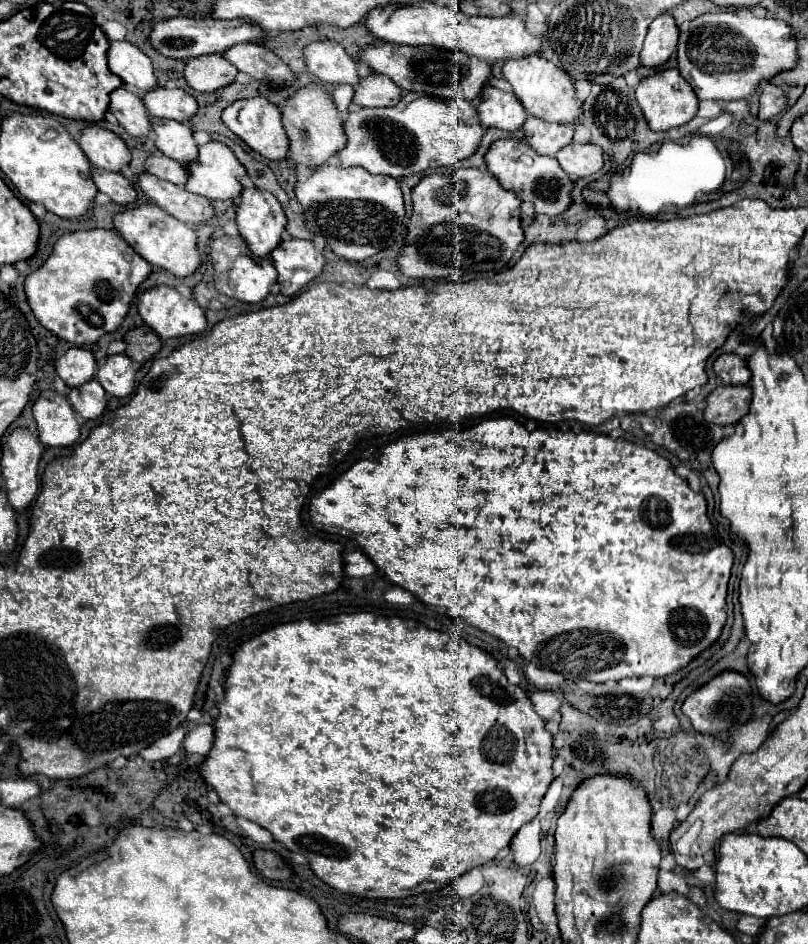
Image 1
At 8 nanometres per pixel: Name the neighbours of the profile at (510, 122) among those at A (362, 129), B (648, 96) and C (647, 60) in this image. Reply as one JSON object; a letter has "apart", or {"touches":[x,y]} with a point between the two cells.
{"A":{"touches":[477,116]},"B":"apart","C":"apart"}

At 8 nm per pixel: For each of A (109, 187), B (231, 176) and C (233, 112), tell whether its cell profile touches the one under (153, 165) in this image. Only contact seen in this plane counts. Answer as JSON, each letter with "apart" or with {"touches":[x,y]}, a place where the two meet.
{"A":"apart","B":{"touches":[188,176]},"C":"apart"}

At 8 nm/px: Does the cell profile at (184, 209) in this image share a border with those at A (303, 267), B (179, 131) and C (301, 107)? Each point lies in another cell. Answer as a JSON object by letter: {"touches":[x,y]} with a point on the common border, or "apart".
{"A":"apart","B":"apart","C":"apart"}

